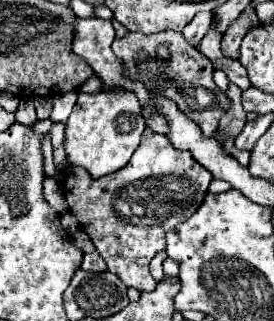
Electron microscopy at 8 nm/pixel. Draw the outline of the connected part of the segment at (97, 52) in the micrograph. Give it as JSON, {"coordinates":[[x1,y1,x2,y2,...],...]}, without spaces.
{"coordinates":[[78,19,76,25,76,37,74,37,74,53,78,53,82,59,90,63,90,67,96,71,96,75,102,77,104,87,124,87,138,95,140,103,144,105,152,95,144,85,138,85,136,81,130,81,122,77,122,63,118,63,118,57,110,51,110,45,114,41,114,27,112,21,104,19]]}

